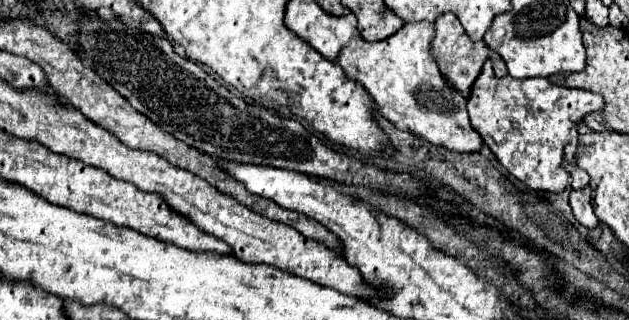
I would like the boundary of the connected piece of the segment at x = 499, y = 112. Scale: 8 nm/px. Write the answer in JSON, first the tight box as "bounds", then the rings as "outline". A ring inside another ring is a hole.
{"bounds":[467,60,605,192],"outline":[[[487,60],[481,74],[471,86],[467,110],[471,126],[477,128],[497,160],[515,178],[519,178],[533,190],[563,192],[569,184],[569,172],[561,166],[567,134],[589,112],[601,110],[603,106],[605,100],[599,94],[555,86],[547,78],[497,78],[493,74],[491,60]]]}

